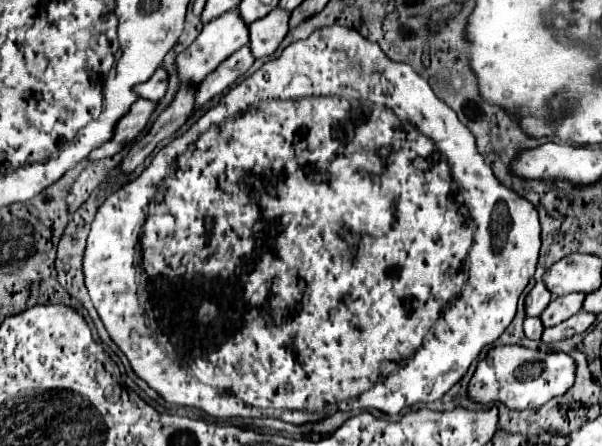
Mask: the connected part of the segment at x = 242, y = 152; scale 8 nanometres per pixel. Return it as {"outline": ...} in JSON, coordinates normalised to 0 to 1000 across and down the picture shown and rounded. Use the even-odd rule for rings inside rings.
{"outline":[[[551,56],[522,70],[512,87],[482,96],[458,132],[449,132],[419,173],[389,191],[375,209],[375,217],[369,213],[365,226],[355,240],[349,240],[309,298],[296,303],[276,330],[269,330],[256,348],[252,365],[233,388],[233,397],[209,410],[199,428],[186,433],[163,464],[140,567],[140,626],[150,670],[176,742],[183,747],[186,765],[213,800],[223,836],[236,854],[243,854],[272,899],[289,908],[329,913],[349,935],[362,935],[362,939],[415,935],[415,922],[422,922],[422,930],[429,926],[425,917],[462,922],[462,926],[445,926],[445,935],[455,930],[455,939],[502,953],[502,948],[532,944],[563,919],[576,924],[618,915],[641,930],[661,930],[671,913],[731,895],[744,872],[751,872],[767,850],[767,841],[777,832],[781,814],[794,800],[794,791],[807,774],[821,769],[850,724],[857,706],[860,666],[867,661],[870,643],[877,639],[880,621],[890,608],[894,563],[897,563],[897,500],[890,469],[877,446],[837,419],[824,401],[817,374],[807,370],[804,352],[794,343],[791,312],[781,303],[777,285],[764,276],[757,253],[721,213],[711,186],[681,146],[645,132],[641,119],[631,110],[631,101],[605,87],[588,61]],[[757,410],[764,410],[767,437],[777,460],[764,455],[764,424]],[[465,509],[472,513],[472,522],[462,518]],[[229,531],[233,531],[233,576],[236,576],[233,585],[236,635],[226,639],[223,572],[226,572]],[[229,643],[233,643],[233,684],[239,697],[233,697],[229,684]],[[578,895],[591,897],[585,906],[565,904]]]}

